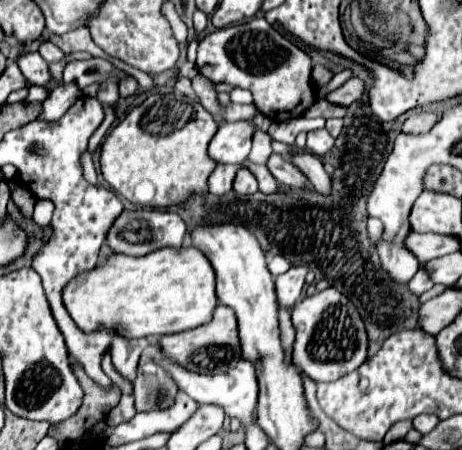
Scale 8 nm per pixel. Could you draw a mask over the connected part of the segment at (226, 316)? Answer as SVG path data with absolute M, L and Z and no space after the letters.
M223 304L217 306L211 322L197 326L193 330L179 332L179 334L161 336L159 344L169 358L173 358L183 368L199 372L199 374L221 374L221 372L227 372L231 366L235 366L241 360L239 330L235 326L235 312Z

